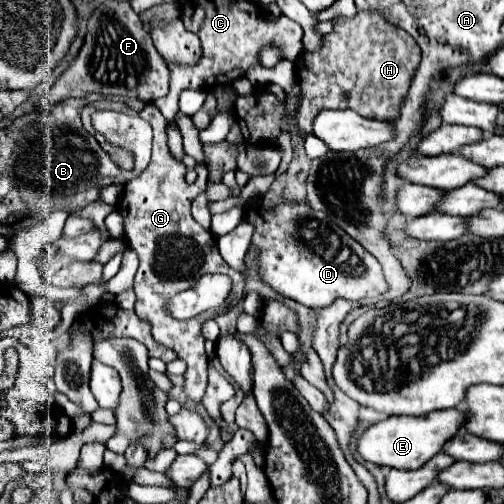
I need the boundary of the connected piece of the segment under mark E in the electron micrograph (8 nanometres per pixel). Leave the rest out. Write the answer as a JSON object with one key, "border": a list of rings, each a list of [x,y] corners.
{"border":[[[458,409],[432,411],[420,417],[386,417],[380,423],[370,425],[356,441],[356,451],[364,461],[386,465],[394,469],[420,469],[428,459],[442,451],[442,445],[458,433],[466,415]]]}

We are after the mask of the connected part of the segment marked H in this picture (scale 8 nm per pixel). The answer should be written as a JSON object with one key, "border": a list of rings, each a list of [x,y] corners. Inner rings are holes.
{"border":[[[358,9],[354,17],[336,15],[332,19],[334,31],[322,37],[322,47],[314,53],[302,53],[296,61],[296,81],[300,85],[300,105],[296,113],[296,127],[304,137],[312,133],[312,119],[322,109],[352,109],[368,119],[392,121],[398,115],[398,109],[404,101],[404,95],[410,87],[414,69],[420,63],[420,47],[414,39],[400,27],[392,25],[376,9]]]}

